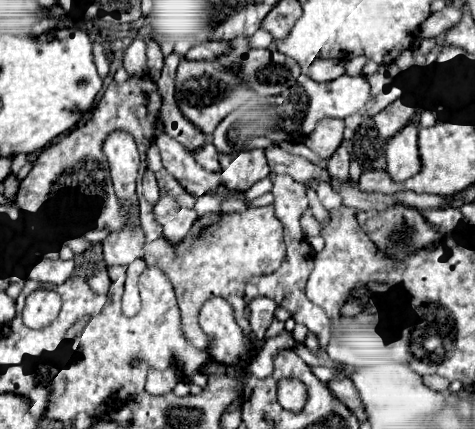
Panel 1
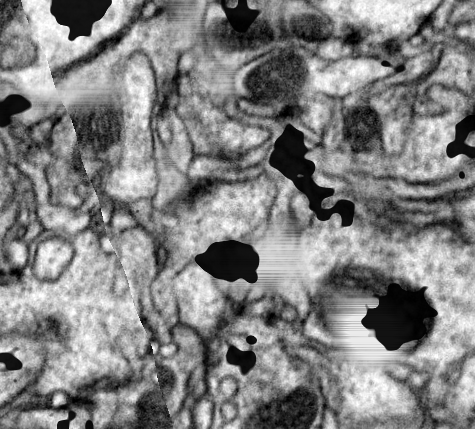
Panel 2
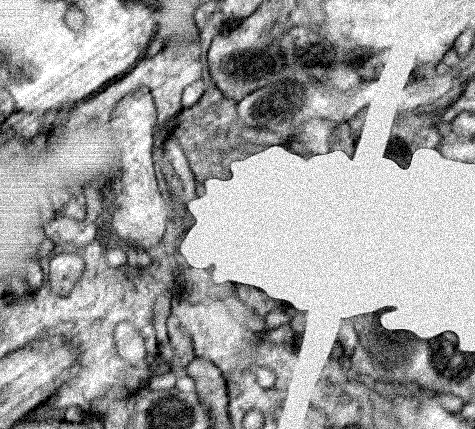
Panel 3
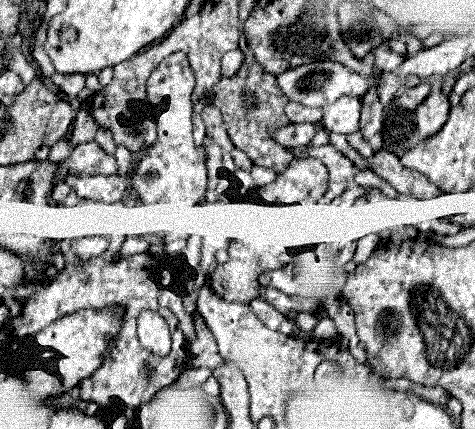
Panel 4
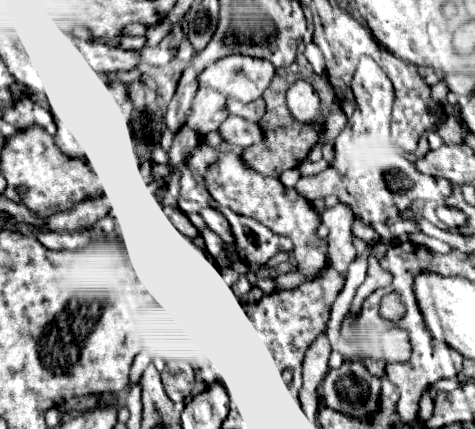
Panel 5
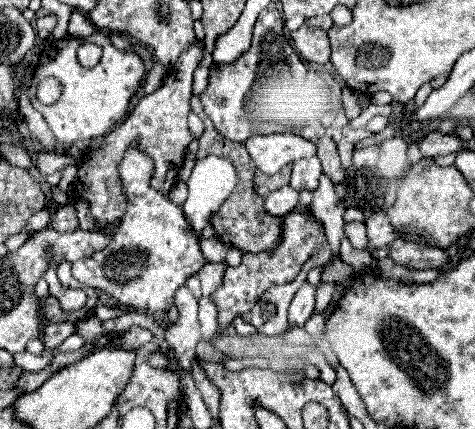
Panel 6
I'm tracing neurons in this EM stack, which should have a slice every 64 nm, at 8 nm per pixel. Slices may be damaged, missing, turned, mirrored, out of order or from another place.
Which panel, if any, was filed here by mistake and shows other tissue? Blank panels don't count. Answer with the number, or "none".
none

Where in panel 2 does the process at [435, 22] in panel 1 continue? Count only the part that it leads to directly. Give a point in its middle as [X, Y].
[469, 9]

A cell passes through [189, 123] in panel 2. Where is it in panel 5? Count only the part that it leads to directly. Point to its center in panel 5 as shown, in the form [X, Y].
[287, 141]

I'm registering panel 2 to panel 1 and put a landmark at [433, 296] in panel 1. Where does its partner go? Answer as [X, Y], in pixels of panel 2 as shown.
[412, 286]

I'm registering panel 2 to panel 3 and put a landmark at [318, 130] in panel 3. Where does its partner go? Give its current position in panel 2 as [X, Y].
[311, 104]

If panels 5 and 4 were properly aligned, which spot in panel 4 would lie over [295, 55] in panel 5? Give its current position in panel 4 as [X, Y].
[254, 58]

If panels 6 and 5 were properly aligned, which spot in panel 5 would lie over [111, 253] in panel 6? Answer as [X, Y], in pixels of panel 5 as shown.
[406, 170]

